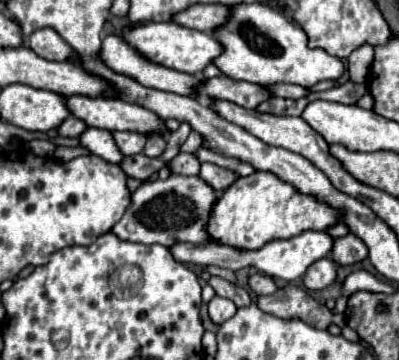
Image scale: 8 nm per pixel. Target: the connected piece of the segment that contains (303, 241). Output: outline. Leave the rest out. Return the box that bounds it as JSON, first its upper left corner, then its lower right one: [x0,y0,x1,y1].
[229,230,333,282]

